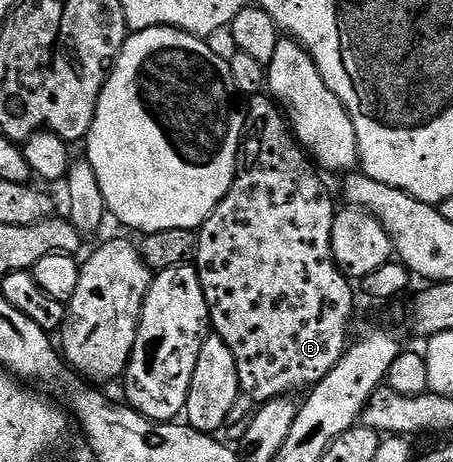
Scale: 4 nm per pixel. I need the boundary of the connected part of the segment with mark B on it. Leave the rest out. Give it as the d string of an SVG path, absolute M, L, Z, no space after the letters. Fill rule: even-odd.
M250 96L241 149L237 153L237 176L215 211L211 211L209 218L196 230L195 264L209 304L212 332L231 347L241 393L256 403L297 395L293 393L318 385L335 363L339 363L350 340L354 282L342 273L333 258L331 231L335 204L320 175L318 166L301 148L272 96Z

